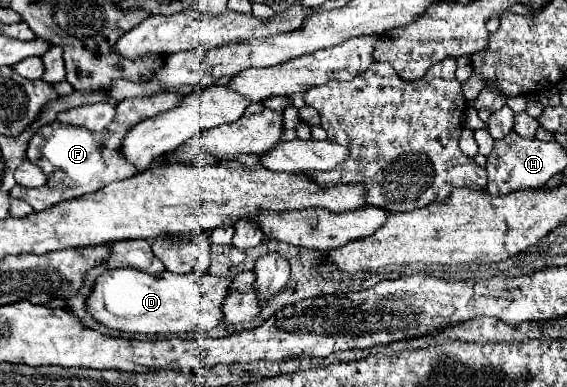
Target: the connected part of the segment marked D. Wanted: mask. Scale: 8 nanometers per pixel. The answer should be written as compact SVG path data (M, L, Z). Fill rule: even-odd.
M137 269L105 271L93 293L87 299L87 311L103 325L127 333L143 335L177 335L211 331L221 323L221 303L229 293L231 279L209 273L175 275L163 271L159 277L147 275Z

